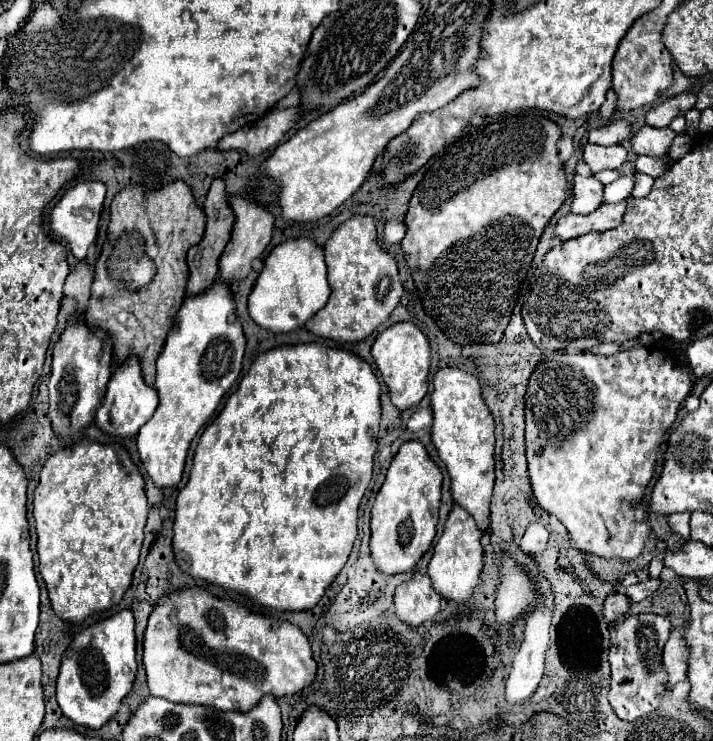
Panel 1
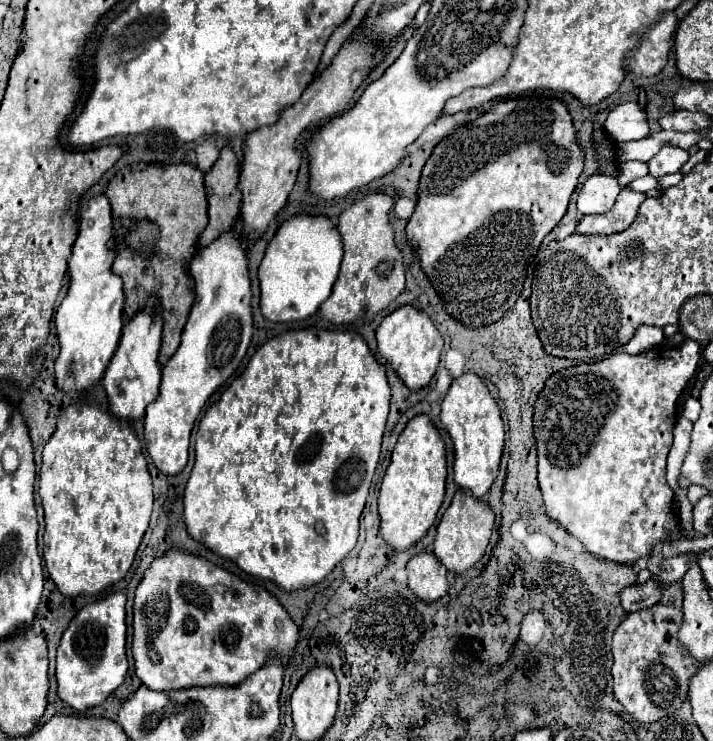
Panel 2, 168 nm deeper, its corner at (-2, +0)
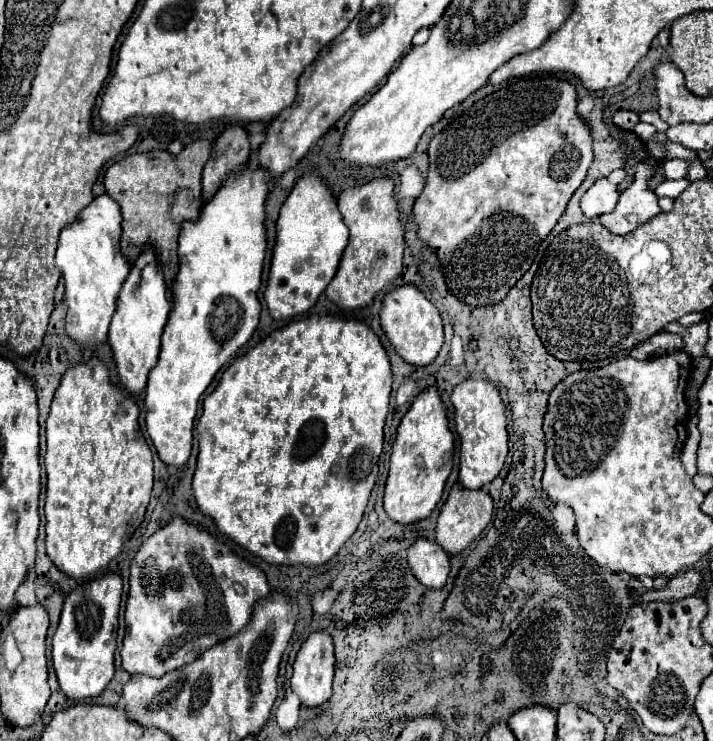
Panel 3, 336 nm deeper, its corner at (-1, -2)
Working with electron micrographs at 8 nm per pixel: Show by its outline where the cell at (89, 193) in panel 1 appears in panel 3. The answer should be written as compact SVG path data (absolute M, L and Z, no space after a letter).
M96 196L78 218L64 226L56 250L56 266L62 270L66 282L66 330L70 338L84 348L96 350L108 336L108 326L116 310L116 298L128 276L130 262L120 250L122 214L118 204L108 196Z

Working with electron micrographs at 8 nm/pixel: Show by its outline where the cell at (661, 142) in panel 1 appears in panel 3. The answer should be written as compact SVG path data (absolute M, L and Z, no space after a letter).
M680 158L664 160L664 164L662 164L662 170L664 170L666 178L686 178L688 168L690 168L690 162L688 160L680 160Z

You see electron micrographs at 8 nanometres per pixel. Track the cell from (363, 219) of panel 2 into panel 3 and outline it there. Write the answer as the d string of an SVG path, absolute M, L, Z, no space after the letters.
M376 178L358 188L344 190L338 196L338 208L350 230L350 242L342 254L336 278L326 288L326 296L340 308L354 310L372 304L374 296L402 270L404 230L400 226L400 210L394 198L394 182Z

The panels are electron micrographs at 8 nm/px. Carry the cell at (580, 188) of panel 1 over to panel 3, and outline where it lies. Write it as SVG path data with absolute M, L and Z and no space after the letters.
M600 178L598 182L594 182L594 186L582 196L582 212L586 214L586 218L598 218L602 214L608 214L616 208L618 204L618 188L614 184L610 184L606 178Z

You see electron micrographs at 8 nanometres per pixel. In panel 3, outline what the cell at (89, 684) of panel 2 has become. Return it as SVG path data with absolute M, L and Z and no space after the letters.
M104 574L78 584L64 600L60 624L52 640L52 662L62 692L70 700L96 698L114 676L116 624L122 596L120 574Z

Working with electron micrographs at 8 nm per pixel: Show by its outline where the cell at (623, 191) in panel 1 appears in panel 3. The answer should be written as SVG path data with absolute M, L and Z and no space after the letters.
M682 178L682 180L666 180L656 188L658 196L670 196L670 198L678 198L686 188L690 186L690 180Z

